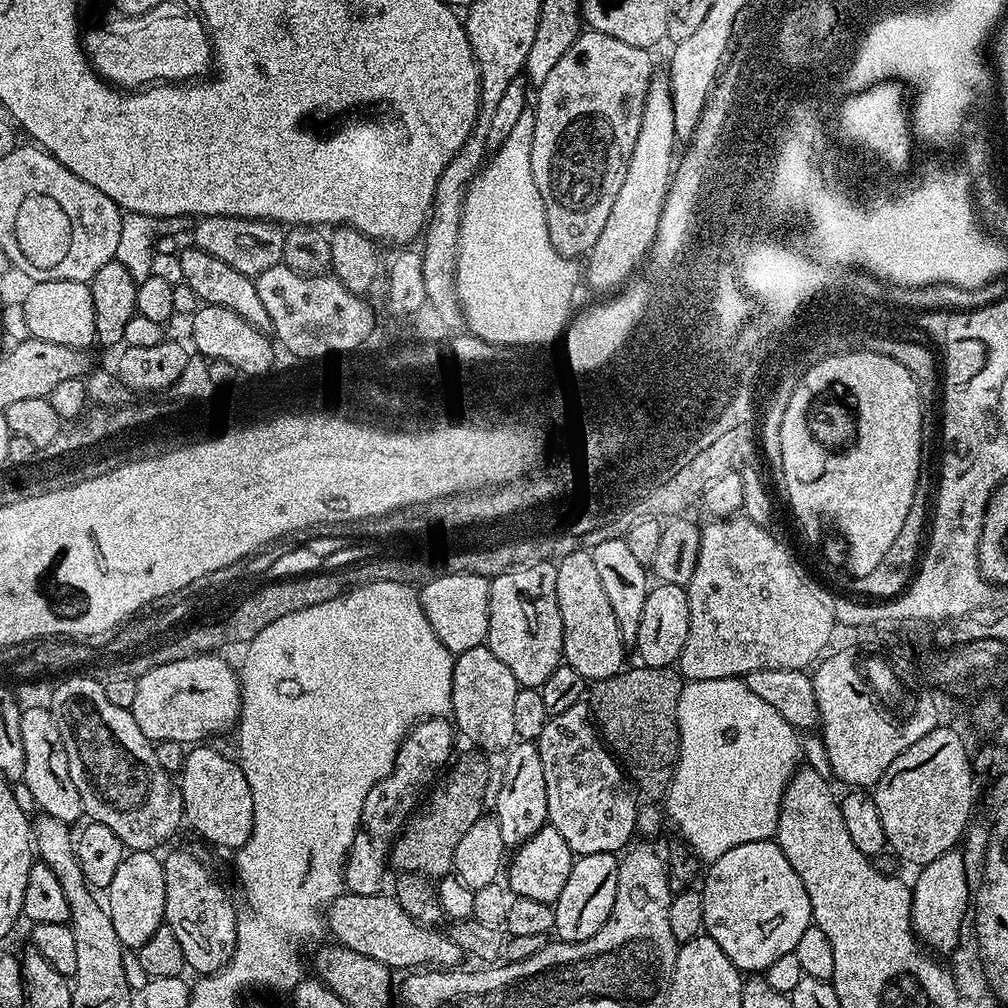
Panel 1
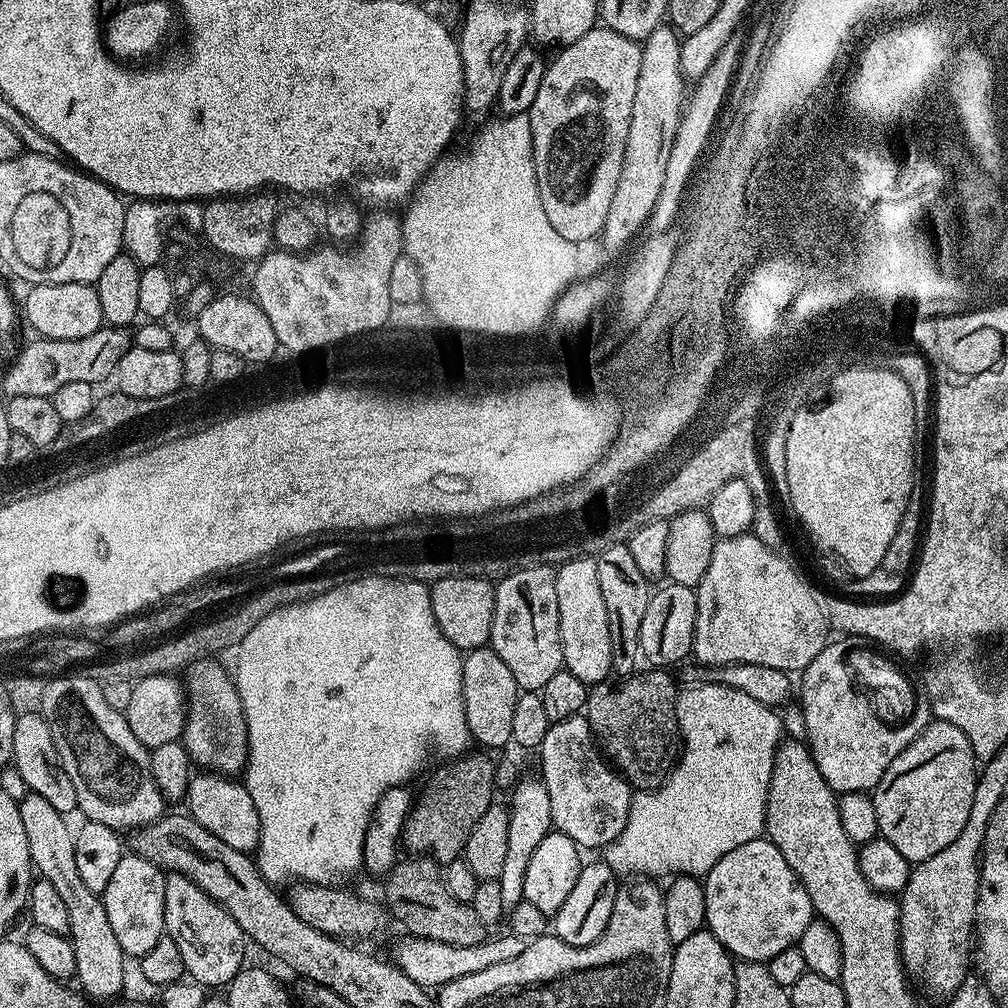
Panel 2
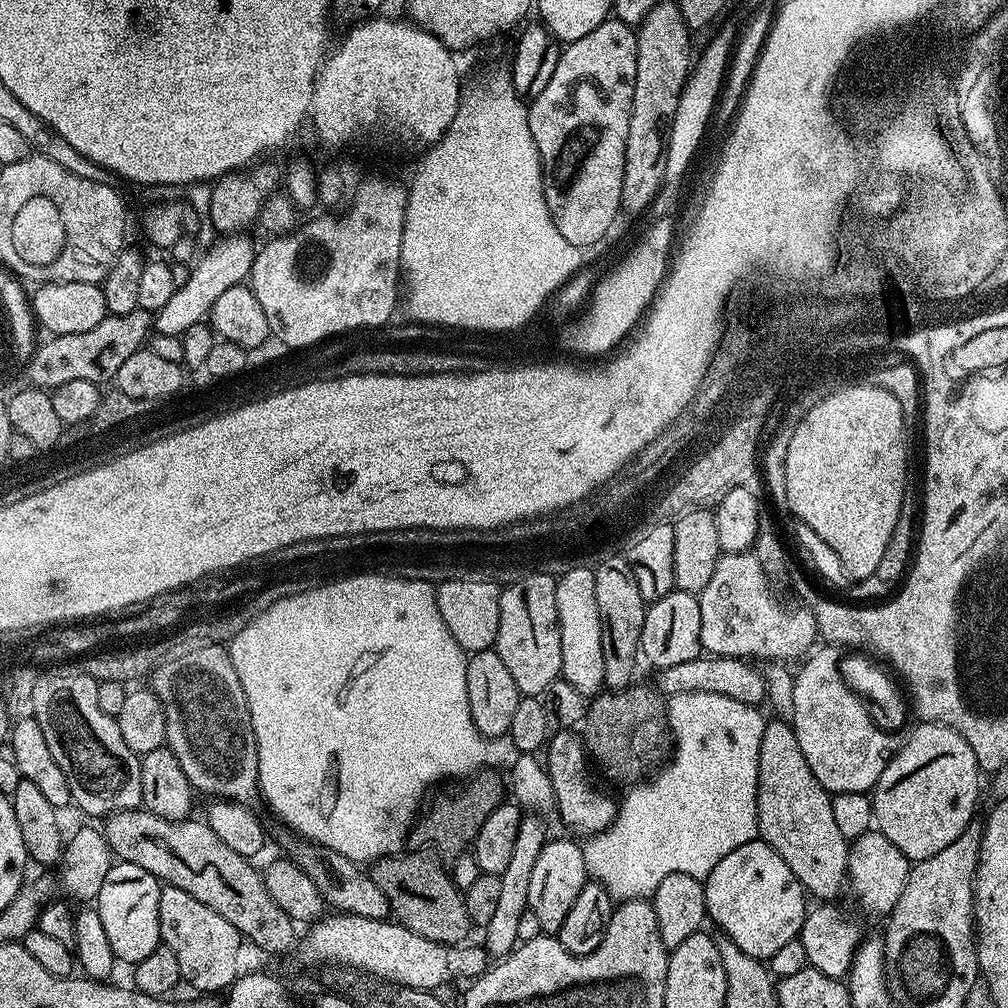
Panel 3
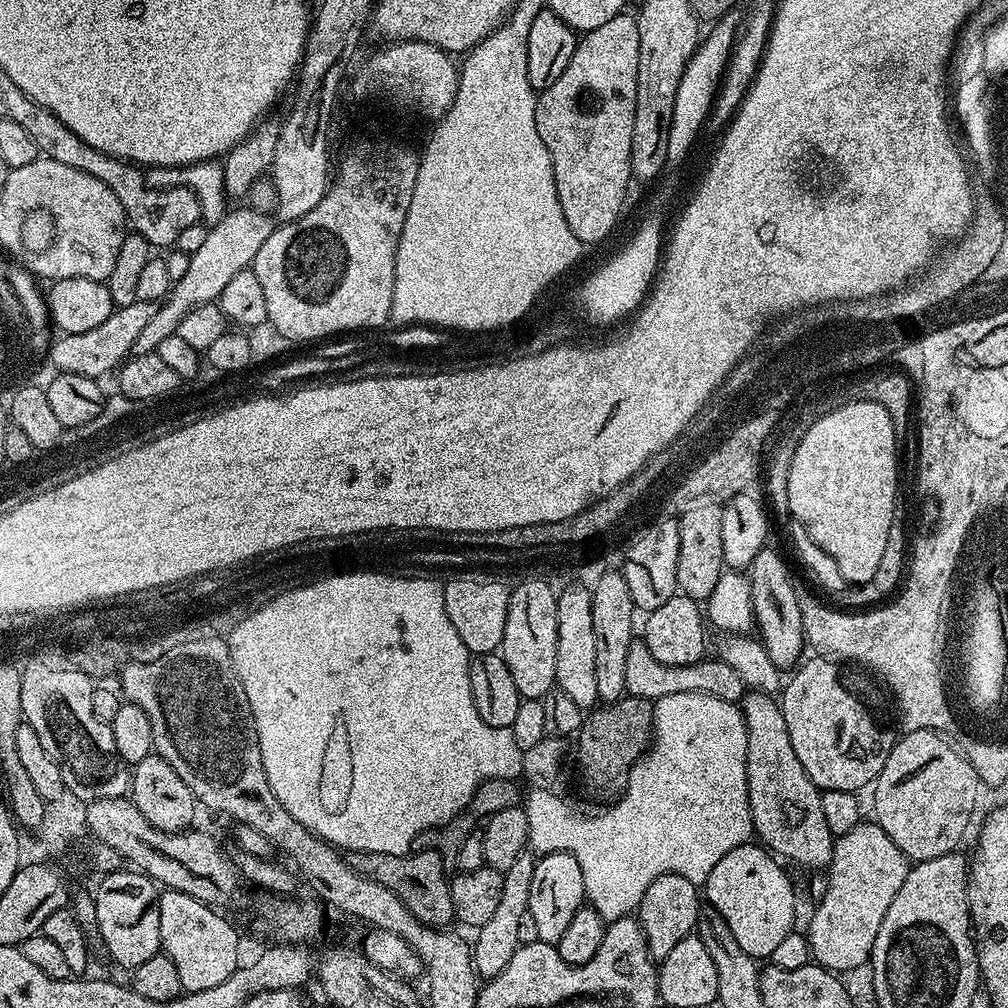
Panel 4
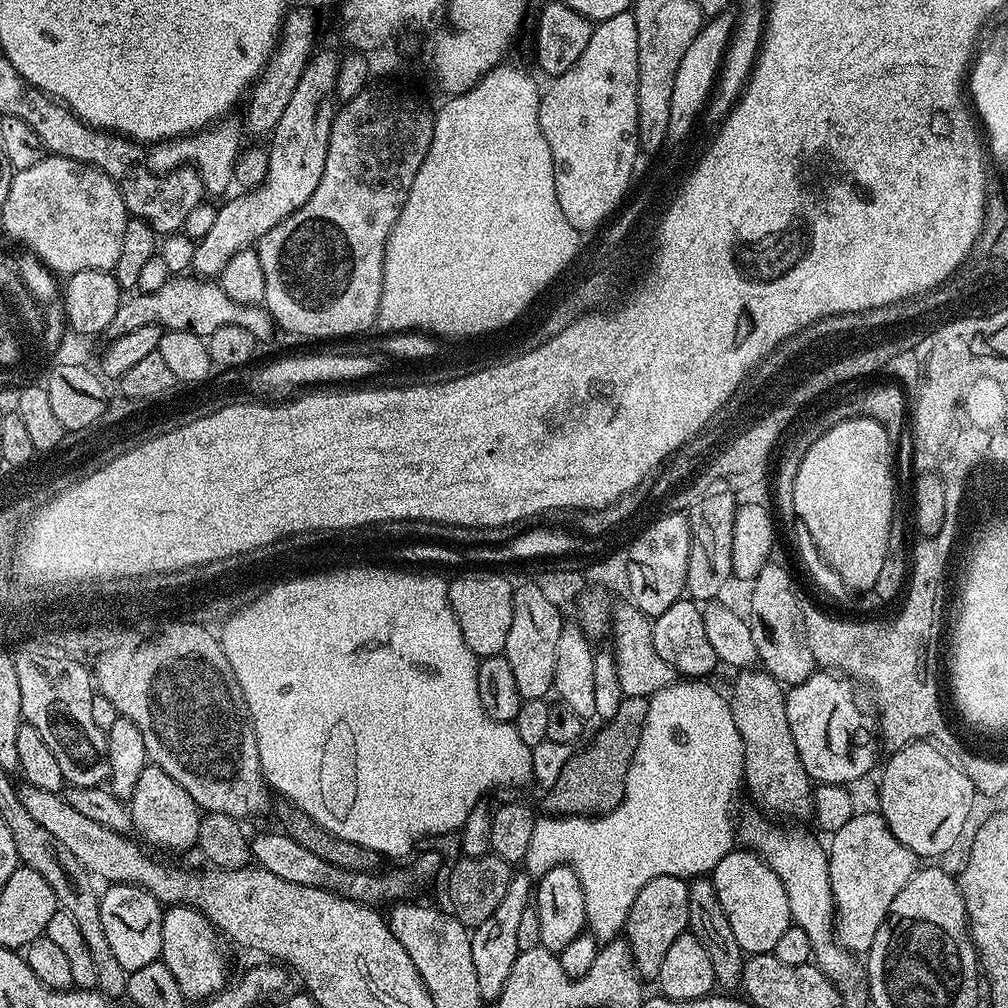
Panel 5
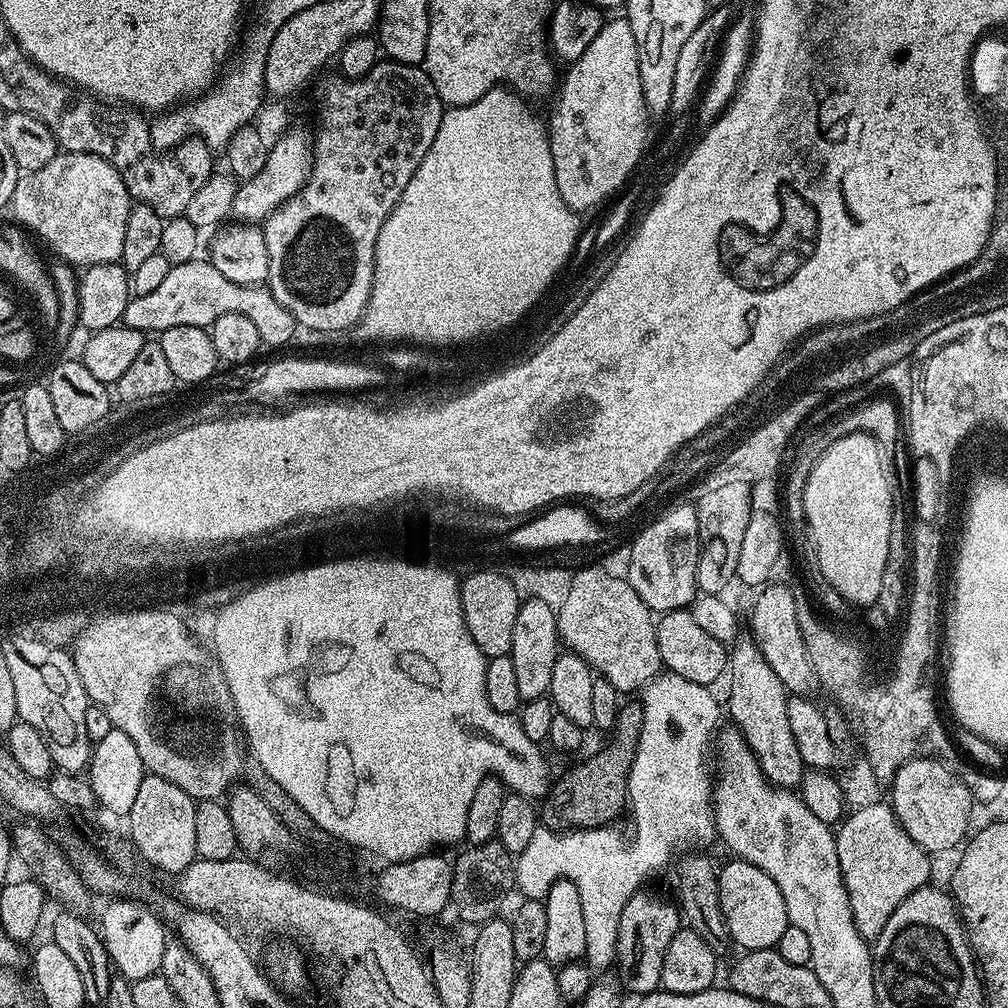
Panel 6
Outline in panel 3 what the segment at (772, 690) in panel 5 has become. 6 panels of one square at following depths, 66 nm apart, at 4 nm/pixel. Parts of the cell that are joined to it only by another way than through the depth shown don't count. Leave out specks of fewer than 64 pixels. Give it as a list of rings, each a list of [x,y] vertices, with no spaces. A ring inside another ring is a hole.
[[[772,718],[764,725],[762,734],[762,750],[758,754],[758,830],[759,839],[765,840],[794,870],[798,882],[809,897],[817,896],[817,901],[832,902],[840,891],[845,891],[848,875],[848,850],[850,841],[838,830],[834,823],[832,796],[810,774],[810,766],[806,758],[802,758],[802,750],[798,750],[798,738],[794,734],[791,723],[786,720]]]

